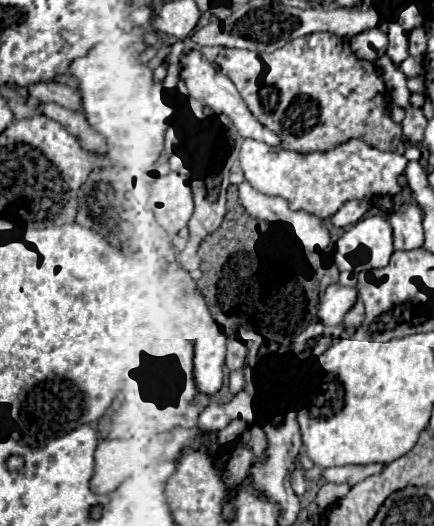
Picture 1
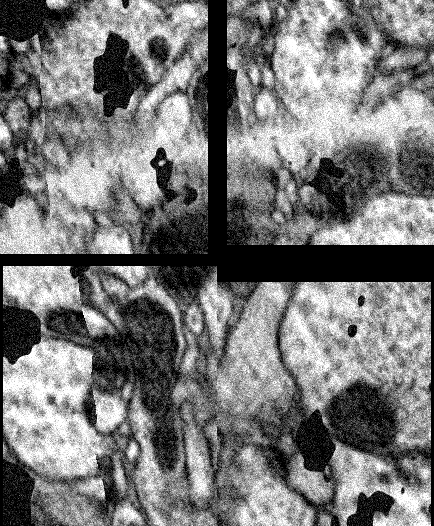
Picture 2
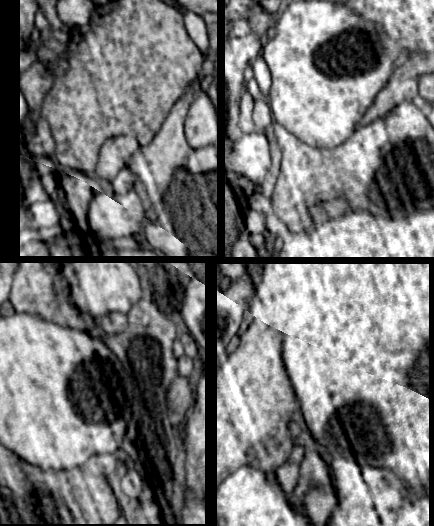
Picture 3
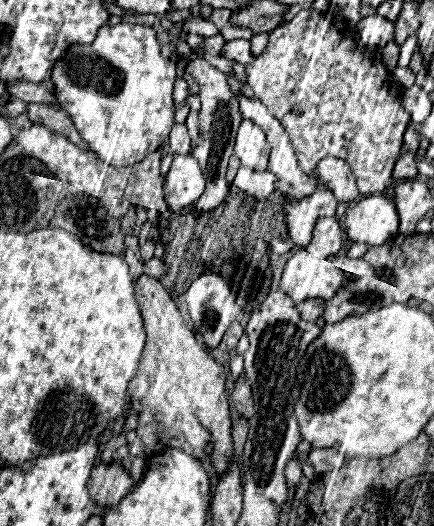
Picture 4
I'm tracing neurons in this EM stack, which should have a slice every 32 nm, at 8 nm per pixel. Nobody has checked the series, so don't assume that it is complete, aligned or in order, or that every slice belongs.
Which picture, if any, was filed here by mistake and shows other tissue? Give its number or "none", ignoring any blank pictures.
none

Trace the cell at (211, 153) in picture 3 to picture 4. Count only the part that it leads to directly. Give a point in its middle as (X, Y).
(259, 185)

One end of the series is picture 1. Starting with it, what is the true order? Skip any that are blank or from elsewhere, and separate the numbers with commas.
1, 2, 4, 3

